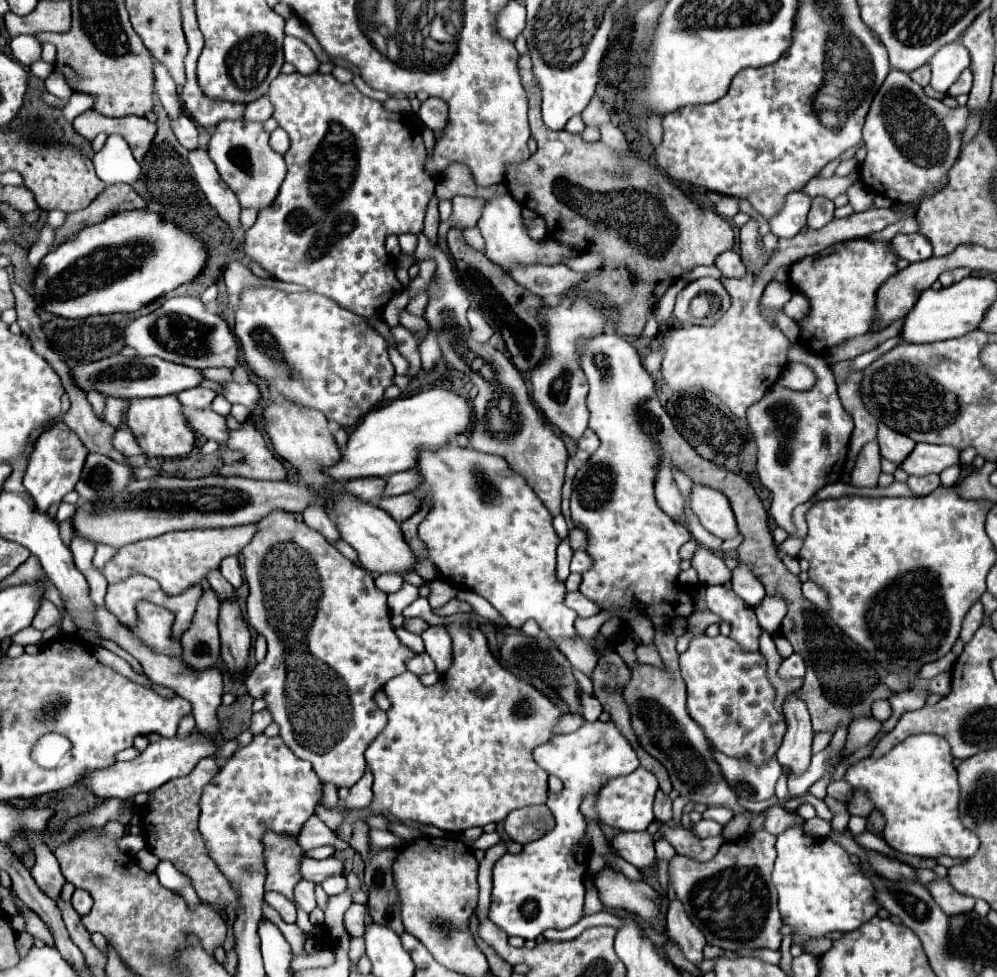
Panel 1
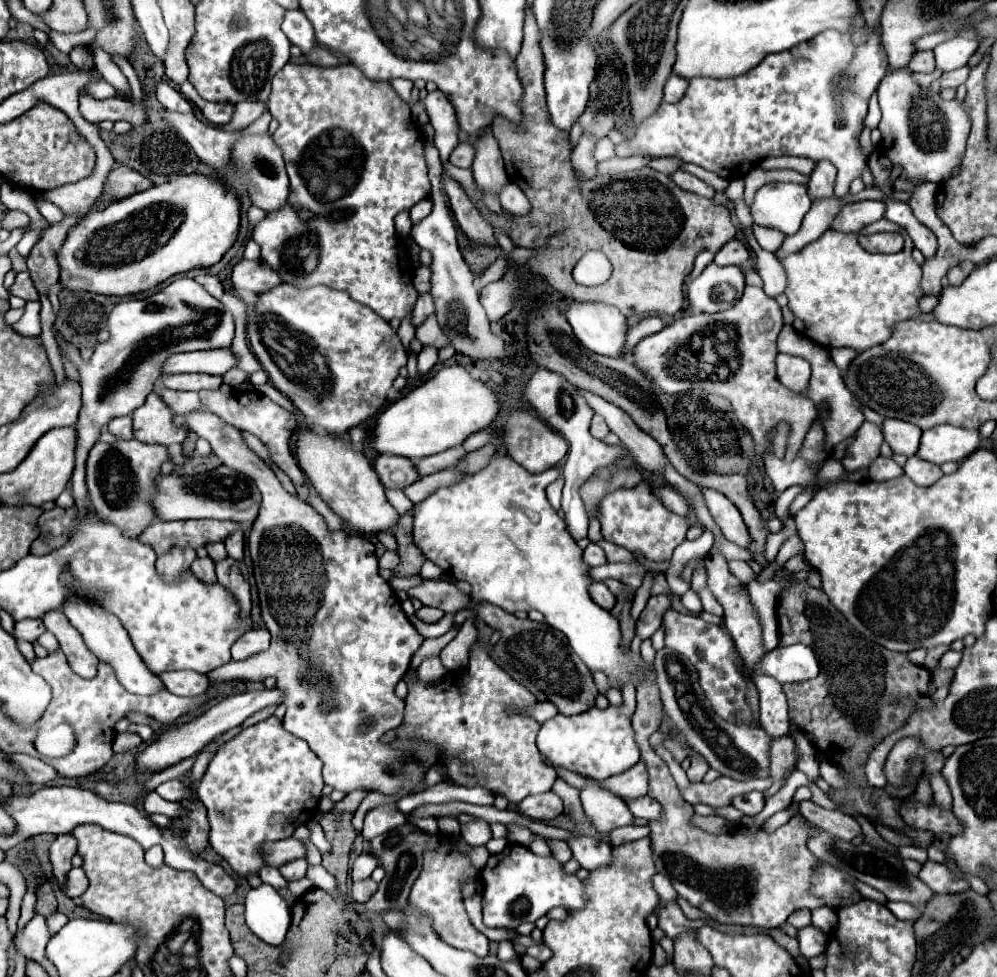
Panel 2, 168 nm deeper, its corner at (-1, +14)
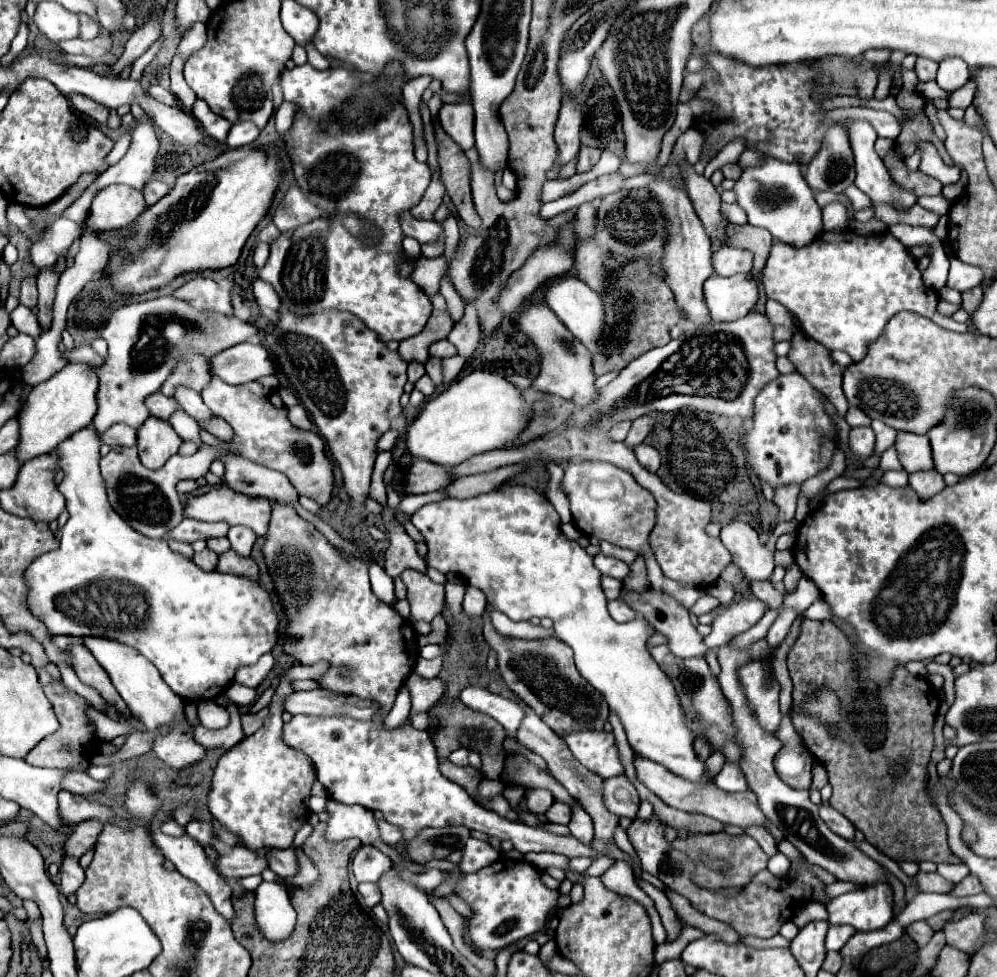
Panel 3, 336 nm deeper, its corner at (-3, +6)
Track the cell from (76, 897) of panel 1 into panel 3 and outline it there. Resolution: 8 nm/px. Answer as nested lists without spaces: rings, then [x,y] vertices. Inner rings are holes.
[[[63,860],[61,870],[59,870],[59,886],[61,886],[61,892],[65,896],[77,894],[79,886],[83,884],[83,880],[85,880],[85,874],[83,874],[83,868],[79,866],[79,862],[77,860]]]

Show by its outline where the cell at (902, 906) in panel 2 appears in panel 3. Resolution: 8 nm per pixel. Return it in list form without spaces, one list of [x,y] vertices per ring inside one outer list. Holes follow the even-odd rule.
[[[915,922],[915,924],[909,924],[905,930],[907,930],[907,934],[915,940],[915,944],[917,944],[919,948],[923,948],[923,946],[929,942],[929,938],[933,936],[933,930],[929,928],[927,922]]]

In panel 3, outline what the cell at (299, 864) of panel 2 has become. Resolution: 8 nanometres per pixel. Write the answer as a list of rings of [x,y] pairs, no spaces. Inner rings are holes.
[[[295,848],[287,850],[271,850],[269,854],[269,868],[279,876],[279,878],[291,878],[299,872],[299,860],[295,854]]]

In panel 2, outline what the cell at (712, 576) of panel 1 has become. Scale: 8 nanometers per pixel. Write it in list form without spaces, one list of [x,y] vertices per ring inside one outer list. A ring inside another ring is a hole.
[[[741,560],[729,562],[729,570],[733,576],[737,576],[741,580],[741,584],[749,584],[755,578],[755,572],[751,570],[751,566],[747,562],[741,562]]]

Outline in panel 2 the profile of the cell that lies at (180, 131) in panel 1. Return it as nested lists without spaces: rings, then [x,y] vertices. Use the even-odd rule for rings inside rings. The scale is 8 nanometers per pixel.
[[[159,82],[155,88],[155,96],[157,100],[169,108],[169,110],[177,110],[177,112],[191,112],[191,104],[181,96],[181,92],[173,86],[169,86],[169,82]]]

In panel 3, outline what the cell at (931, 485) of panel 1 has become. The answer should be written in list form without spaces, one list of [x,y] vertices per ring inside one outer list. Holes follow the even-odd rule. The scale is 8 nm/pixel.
[[[919,470],[909,474],[909,486],[913,486],[921,500],[929,500],[945,488],[945,482],[937,470]]]

